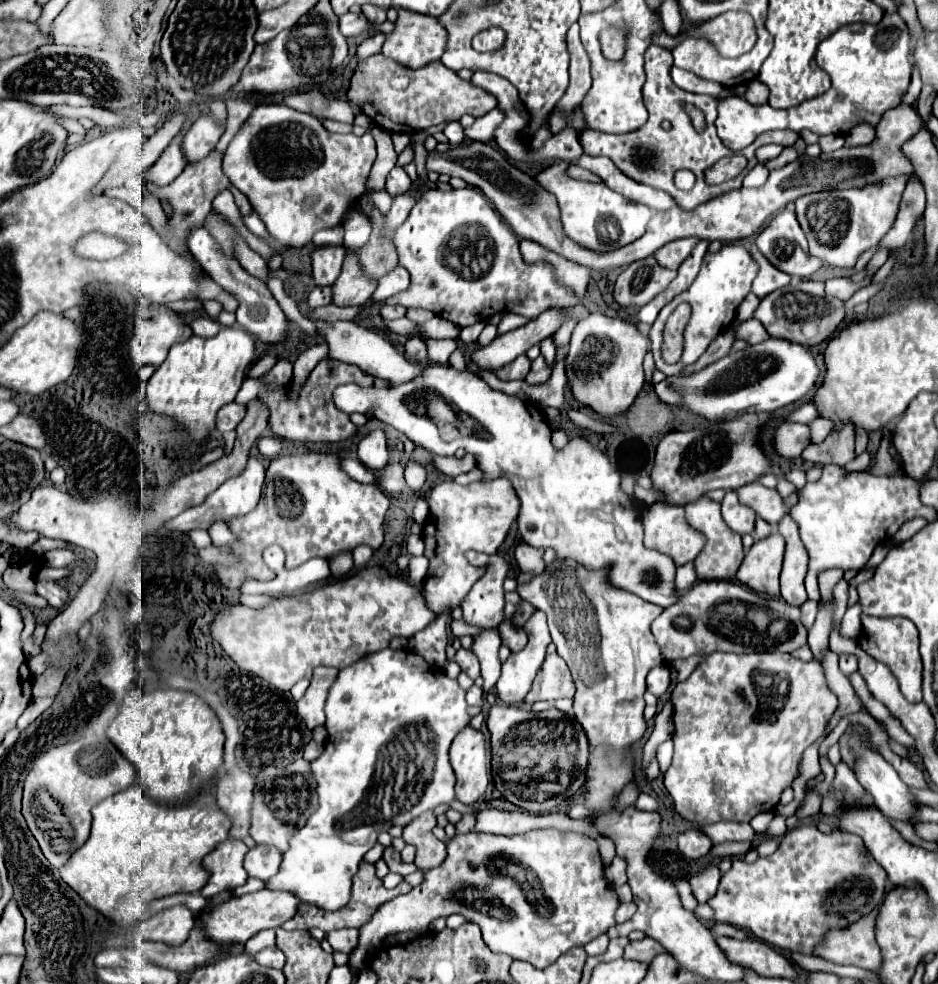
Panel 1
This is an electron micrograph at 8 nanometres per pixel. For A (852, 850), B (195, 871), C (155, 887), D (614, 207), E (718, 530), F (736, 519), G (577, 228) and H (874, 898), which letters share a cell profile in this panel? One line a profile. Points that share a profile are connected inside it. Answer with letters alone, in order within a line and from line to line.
A H
B C
D G
E
F

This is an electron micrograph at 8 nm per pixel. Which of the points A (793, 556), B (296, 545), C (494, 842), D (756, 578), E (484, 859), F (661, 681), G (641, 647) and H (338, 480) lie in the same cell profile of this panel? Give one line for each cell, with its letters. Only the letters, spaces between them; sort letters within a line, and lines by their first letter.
A
B H
C E
D
F
G

